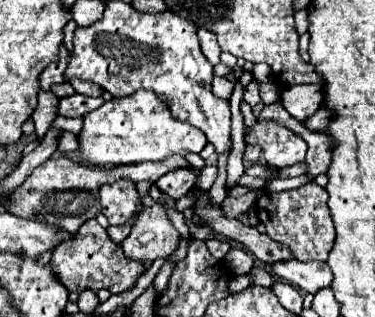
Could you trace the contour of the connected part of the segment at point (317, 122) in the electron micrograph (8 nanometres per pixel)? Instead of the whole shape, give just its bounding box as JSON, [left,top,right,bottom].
[303,108,331,132]

